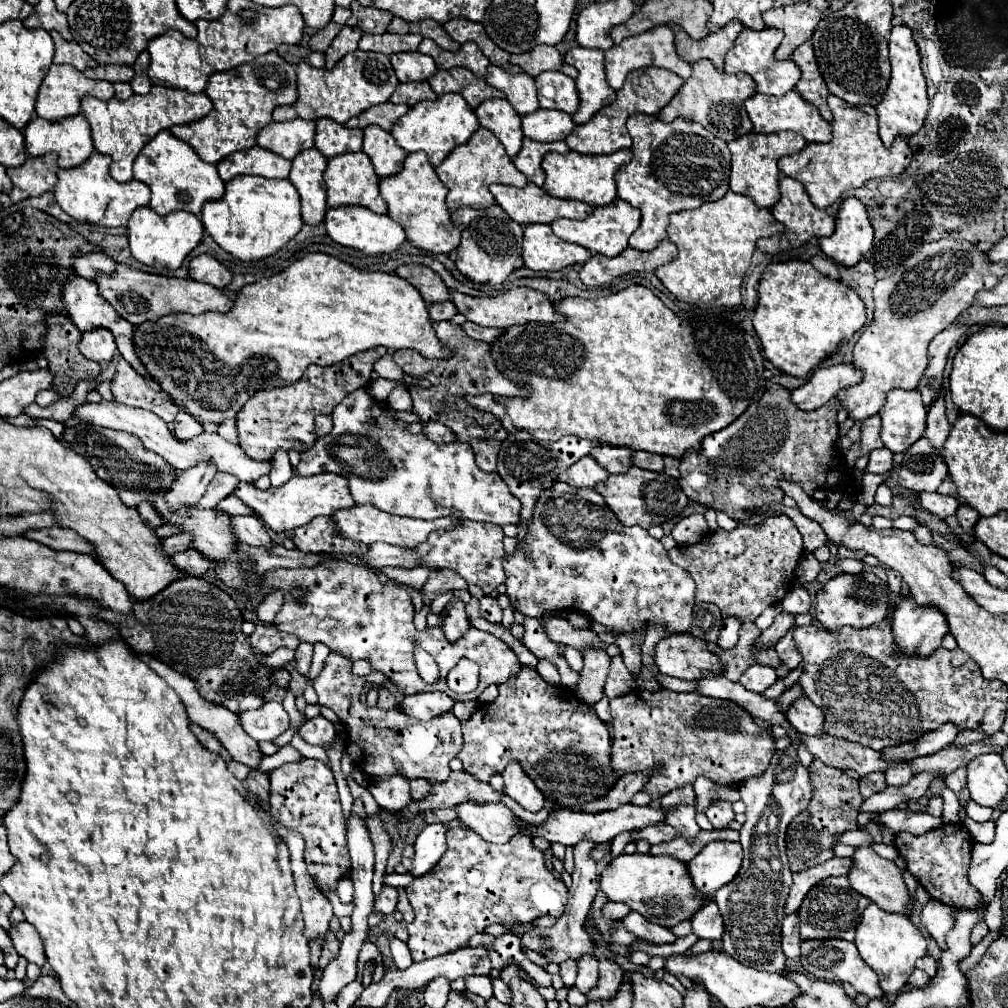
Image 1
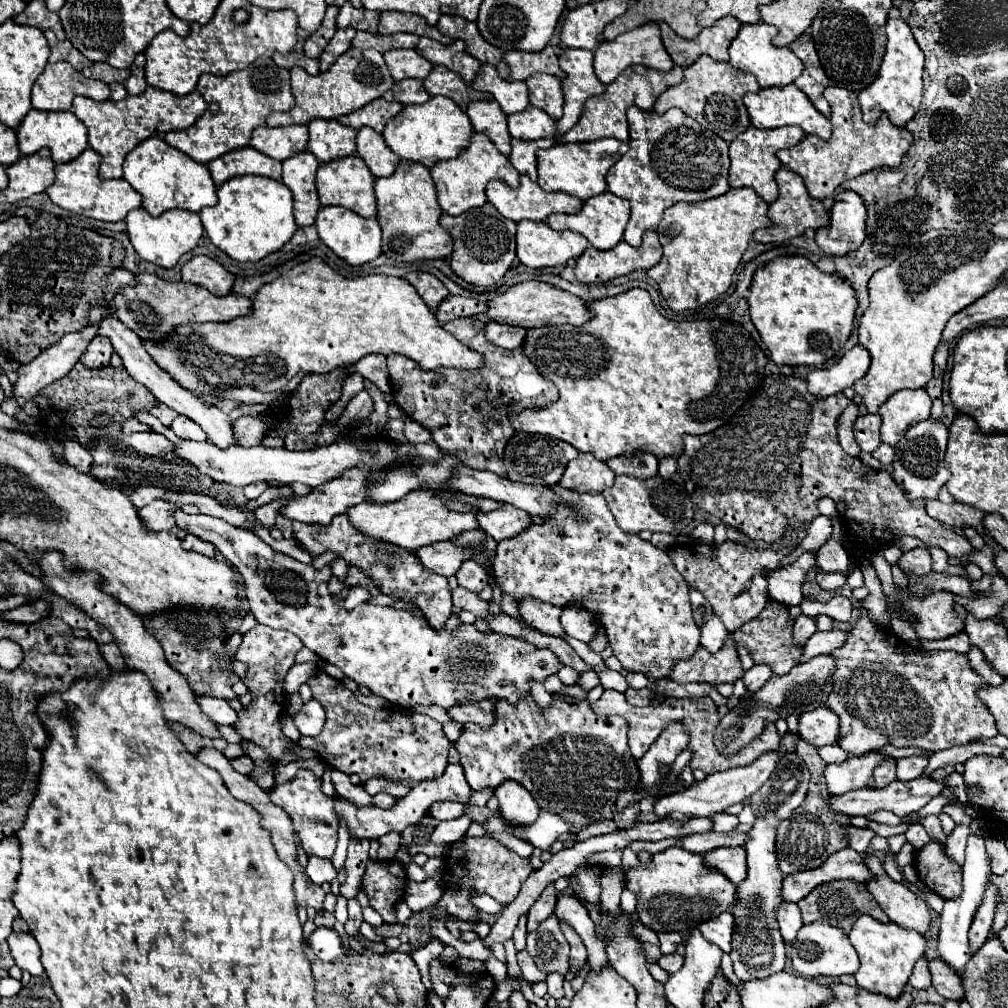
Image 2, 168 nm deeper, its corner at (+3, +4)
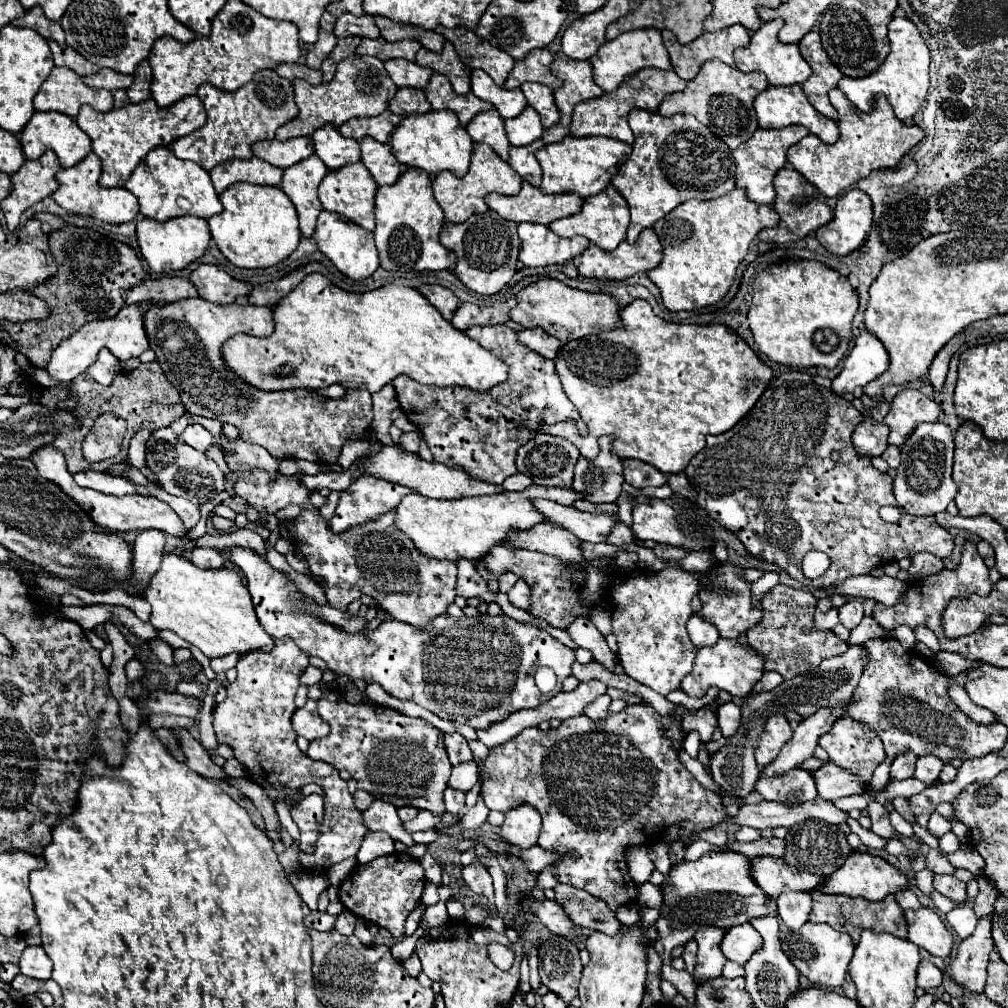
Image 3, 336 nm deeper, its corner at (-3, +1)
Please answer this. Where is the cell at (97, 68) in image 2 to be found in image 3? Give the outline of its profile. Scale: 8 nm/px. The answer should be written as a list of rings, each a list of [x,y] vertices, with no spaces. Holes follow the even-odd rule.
[[[102,68],[100,72],[90,74],[90,76],[82,78],[82,80],[84,80],[84,84],[88,84],[88,86],[92,86],[92,88],[106,88],[106,90],[114,92],[114,90],[118,90],[118,88],[124,88],[124,90],[126,90],[126,88],[132,84],[134,76],[126,76],[126,74],[114,72],[114,70],[110,70],[110,68]]]

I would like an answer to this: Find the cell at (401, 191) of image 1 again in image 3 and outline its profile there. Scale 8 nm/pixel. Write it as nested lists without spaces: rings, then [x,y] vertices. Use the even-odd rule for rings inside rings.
[[[410,168],[400,174],[392,186],[380,186],[376,192],[376,248],[384,270],[452,270],[456,254],[438,242],[444,212],[432,196],[432,178],[428,172]]]

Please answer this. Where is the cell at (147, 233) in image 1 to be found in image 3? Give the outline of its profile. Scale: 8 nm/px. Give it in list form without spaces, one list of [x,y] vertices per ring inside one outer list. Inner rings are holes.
[[[178,216],[168,222],[140,218],[136,226],[136,236],[144,260],[148,262],[150,270],[156,274],[170,274],[172,270],[186,268],[190,262],[202,258],[202,254],[210,244],[208,222],[198,216]]]

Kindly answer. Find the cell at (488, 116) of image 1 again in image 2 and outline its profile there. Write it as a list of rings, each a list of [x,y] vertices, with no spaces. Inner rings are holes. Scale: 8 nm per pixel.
[[[472,101],[466,109],[466,115],[470,117],[476,133],[488,135],[496,149],[502,155],[508,155],[512,137],[508,133],[506,115],[504,111],[500,111],[500,105],[496,101]]]

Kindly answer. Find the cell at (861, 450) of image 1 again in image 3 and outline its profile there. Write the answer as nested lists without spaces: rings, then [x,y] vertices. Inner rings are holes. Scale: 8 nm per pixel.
[[[866,416],[852,432],[852,444],[862,456],[880,456],[888,448],[888,426]]]

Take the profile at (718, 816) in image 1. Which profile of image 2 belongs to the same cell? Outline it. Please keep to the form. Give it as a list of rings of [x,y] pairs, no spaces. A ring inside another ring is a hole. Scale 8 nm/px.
[[[718,813],[718,815],[712,815],[712,819],[714,819],[714,823],[716,823],[716,831],[720,831],[720,833],[730,833],[730,831],[734,831],[736,827],[738,827],[738,817],[734,817],[734,815],[726,815],[726,813]]]

